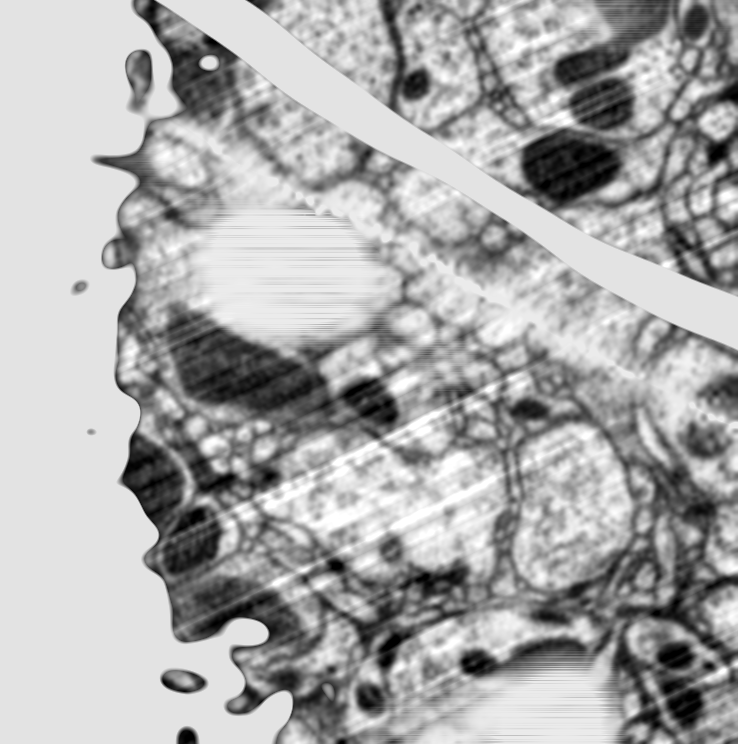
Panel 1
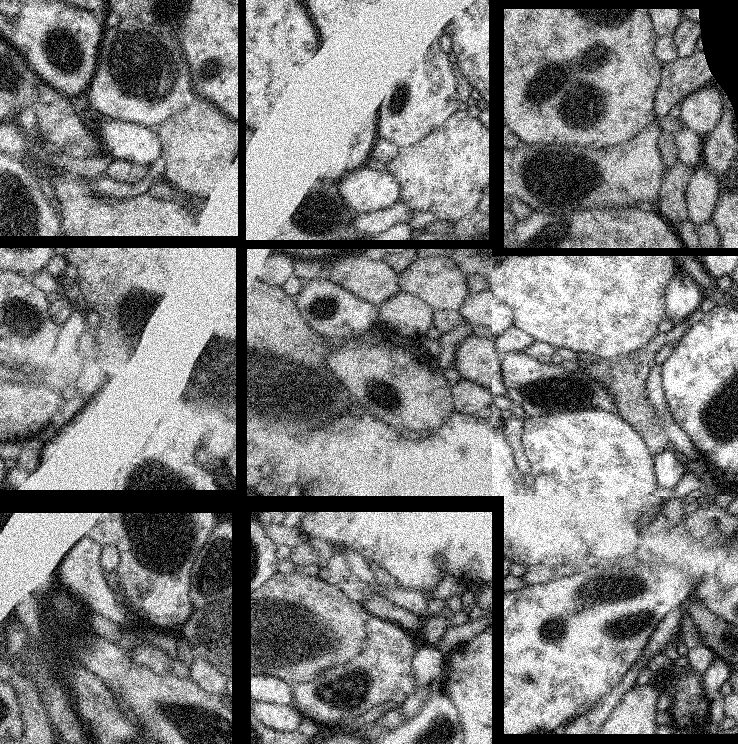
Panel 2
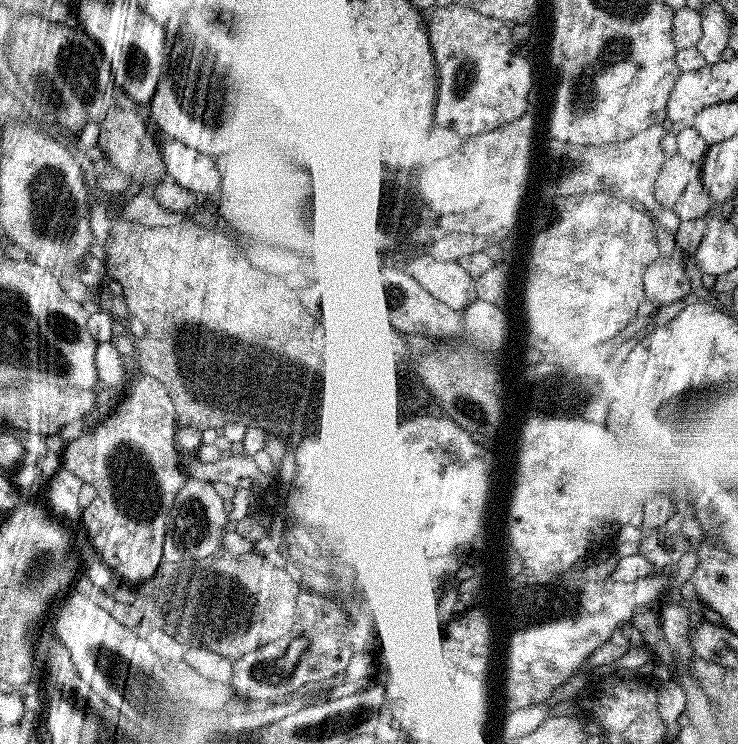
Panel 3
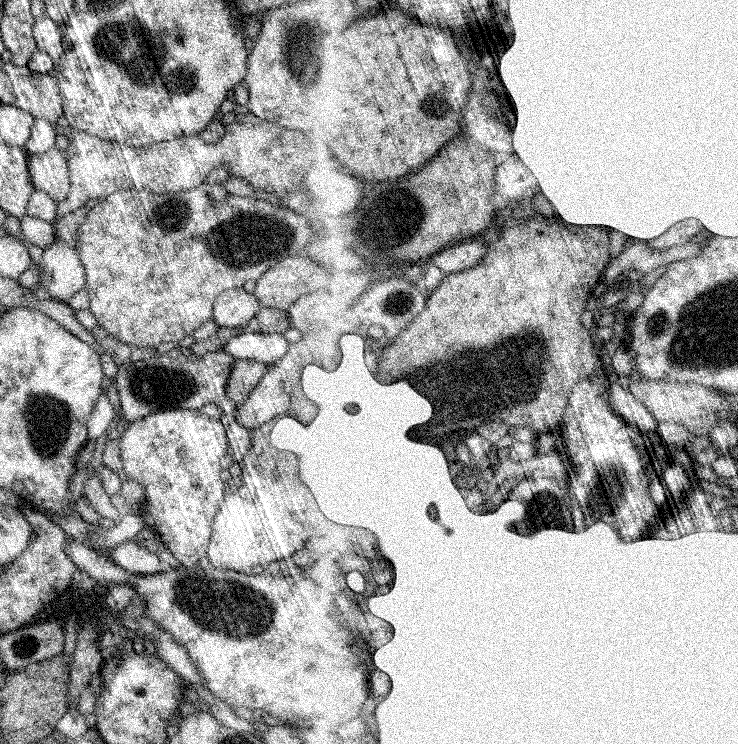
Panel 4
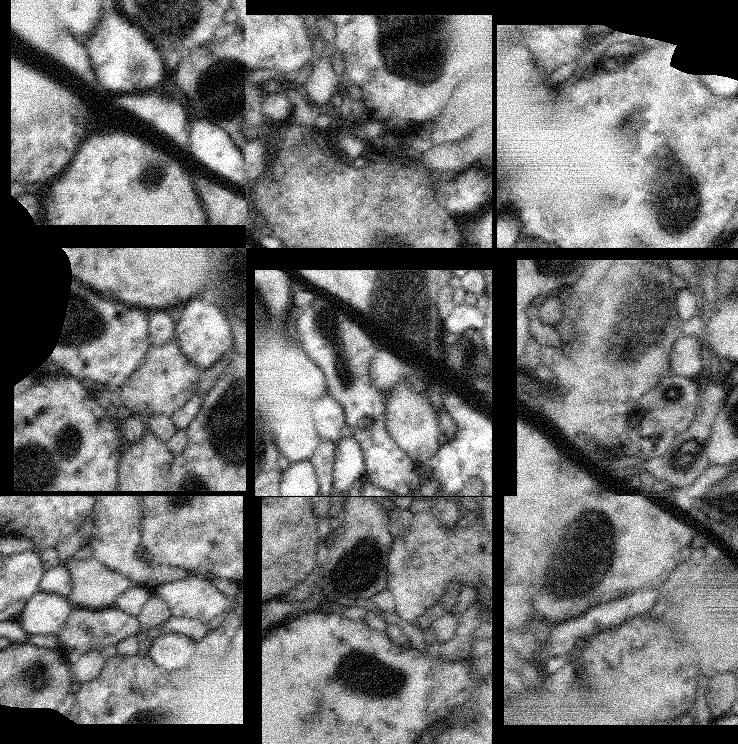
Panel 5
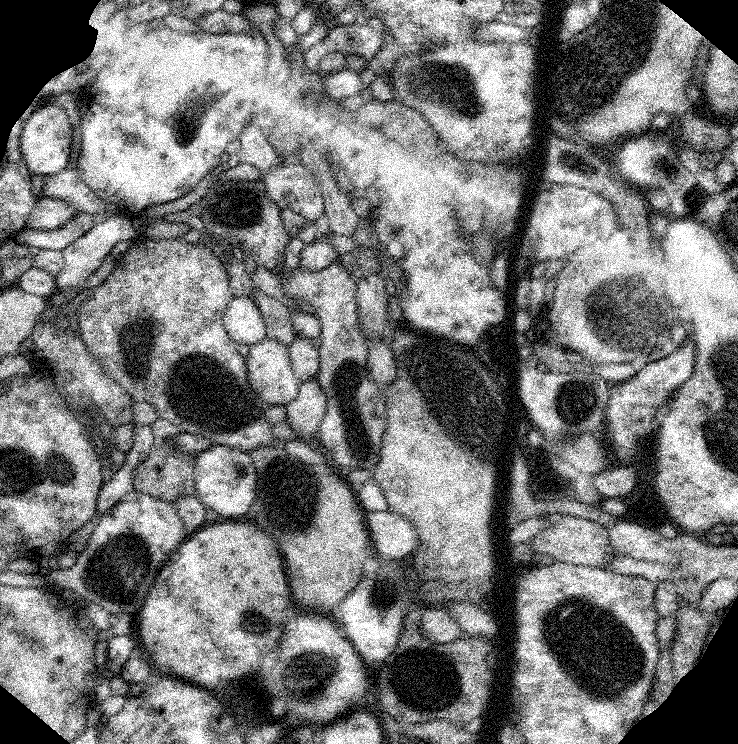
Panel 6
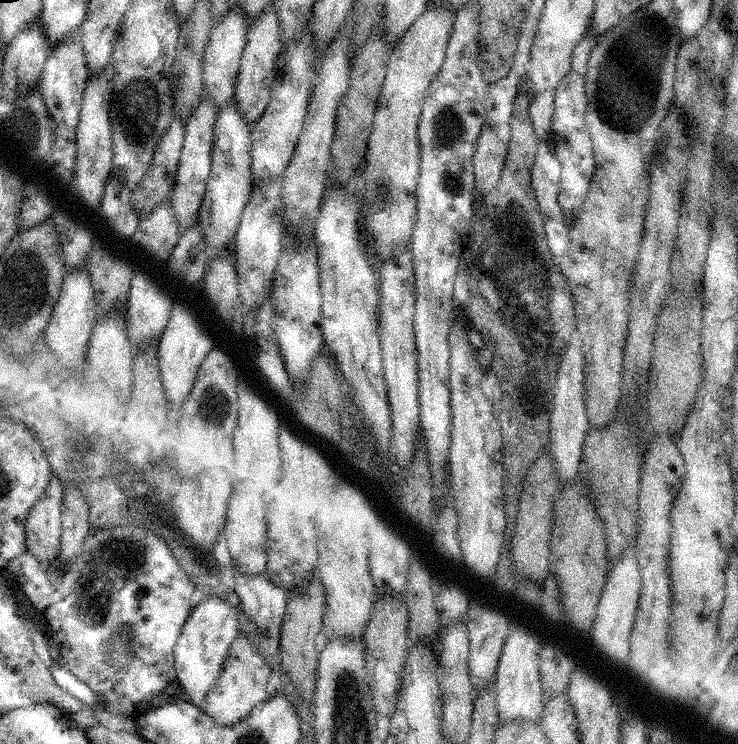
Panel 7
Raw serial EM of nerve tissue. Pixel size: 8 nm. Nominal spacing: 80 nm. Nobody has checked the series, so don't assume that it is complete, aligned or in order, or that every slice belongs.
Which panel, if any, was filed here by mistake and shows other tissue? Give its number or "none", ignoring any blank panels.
7

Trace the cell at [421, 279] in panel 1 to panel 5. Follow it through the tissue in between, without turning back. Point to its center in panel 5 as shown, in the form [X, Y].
[294, 433]

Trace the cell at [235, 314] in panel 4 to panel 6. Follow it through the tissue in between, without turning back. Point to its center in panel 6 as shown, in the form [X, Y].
[245, 325]

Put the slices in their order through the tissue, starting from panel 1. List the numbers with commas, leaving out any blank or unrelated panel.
1, 2, 3, 4, 5, 6

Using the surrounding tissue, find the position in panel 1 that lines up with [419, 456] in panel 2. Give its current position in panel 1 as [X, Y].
[416, 475]

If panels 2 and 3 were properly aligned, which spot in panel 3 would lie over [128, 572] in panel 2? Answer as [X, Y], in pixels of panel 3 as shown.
[102, 515]

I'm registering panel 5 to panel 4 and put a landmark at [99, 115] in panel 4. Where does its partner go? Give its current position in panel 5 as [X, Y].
[60, 519]

